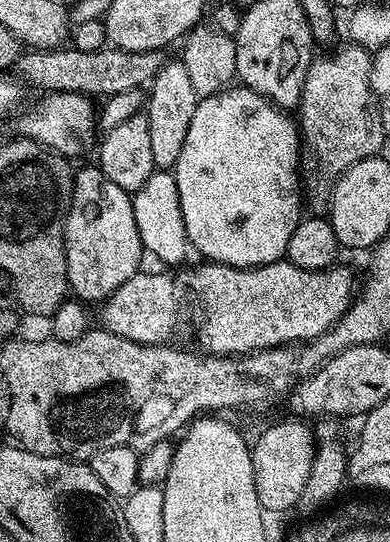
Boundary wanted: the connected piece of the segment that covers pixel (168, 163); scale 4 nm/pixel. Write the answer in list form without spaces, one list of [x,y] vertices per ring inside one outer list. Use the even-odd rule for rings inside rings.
[[[181,61],[164,62],[163,68],[151,80],[145,95],[149,142],[156,168],[174,168],[177,157],[181,157],[181,149],[185,146],[185,133],[189,133],[189,125],[193,125],[193,113],[197,113],[199,100],[199,95],[193,93],[193,84],[185,65]]]

